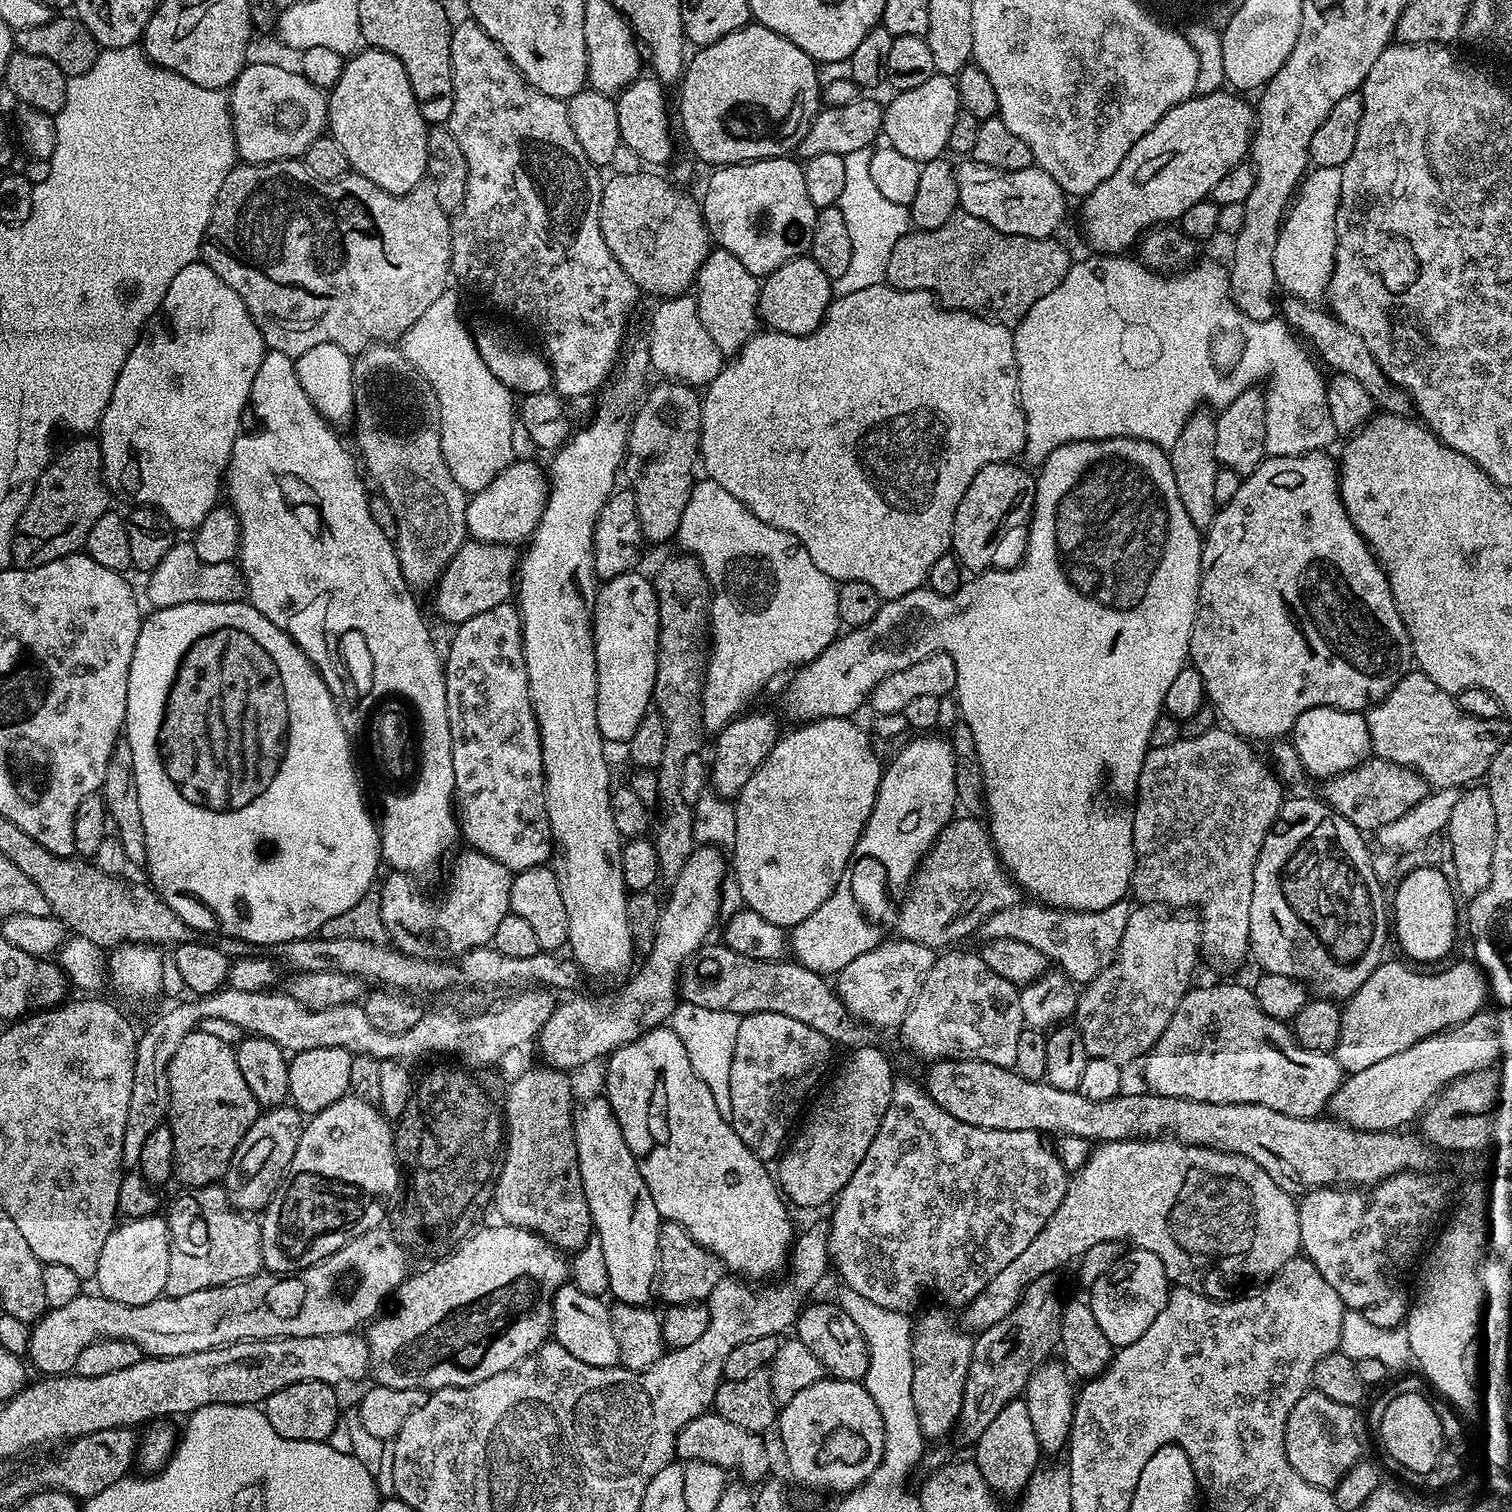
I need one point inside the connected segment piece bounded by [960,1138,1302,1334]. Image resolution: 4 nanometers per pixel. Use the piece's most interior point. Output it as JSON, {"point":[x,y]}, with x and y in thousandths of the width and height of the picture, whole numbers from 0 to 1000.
{"point":[792,799]}

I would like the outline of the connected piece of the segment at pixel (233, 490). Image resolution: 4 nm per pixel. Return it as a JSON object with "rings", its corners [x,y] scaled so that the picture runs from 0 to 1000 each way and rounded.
{"rings":[[[175,232],[173,239],[171,242],[171,247],[168,247],[168,253],[165,257],[165,267],[167,271],[169,269],[169,275],[175,283],[171,284],[170,286],[162,285],[154,291],[153,302],[149,313],[149,331],[151,328],[150,333],[155,339],[159,346],[157,374],[161,381],[163,399],[167,399],[171,403],[171,406],[179,409],[179,411],[187,413],[187,418],[188,414],[189,414],[189,417],[192,415],[197,421],[197,425],[200,425],[200,427],[202,427],[204,415],[206,418],[212,418],[212,419],[214,417],[214,419],[216,419],[217,414],[226,414],[226,415],[229,413],[234,414],[235,410],[233,410],[233,407],[235,407],[235,405],[238,405],[238,407],[257,407],[257,405],[259,405],[259,407],[265,407],[265,410],[267,410],[267,413],[275,413],[275,415],[283,415],[280,418],[278,418],[278,421],[280,421],[280,423],[286,423],[286,416],[282,408],[278,405],[278,402],[275,400],[274,396],[272,395],[274,394],[273,390],[271,389],[267,384],[260,355],[254,353],[252,349],[247,345],[247,341],[245,340],[245,325],[241,323],[241,315],[239,312],[239,315],[238,315],[238,312],[235,310],[236,302],[233,300],[233,302],[230,300],[229,295],[222,289],[223,284],[214,277],[214,274],[208,269],[208,266],[205,266],[202,258],[200,258],[200,253],[197,253],[196,239],[194,236],[186,233]]]}

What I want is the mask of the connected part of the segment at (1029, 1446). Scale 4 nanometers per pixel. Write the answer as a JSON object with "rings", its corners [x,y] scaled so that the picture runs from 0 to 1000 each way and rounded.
{"rings":[[[673,925],[663,930],[662,934],[657,937],[657,940],[652,944],[644,954],[644,959],[644,968],[647,970],[657,987],[662,990],[669,989],[669,991],[677,987],[681,978],[687,973],[688,968],[687,966],[689,965],[687,948],[684,947],[684,940],[681,940],[681,933],[679,933],[677,925]]]}

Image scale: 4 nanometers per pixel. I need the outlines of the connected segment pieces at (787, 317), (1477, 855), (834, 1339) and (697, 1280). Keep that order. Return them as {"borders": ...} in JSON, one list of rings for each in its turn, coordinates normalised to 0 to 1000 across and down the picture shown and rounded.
{"borders":[[[[532,168],[515,176],[508,183],[505,183],[503,189],[503,208],[509,218],[526,222],[535,222],[548,206],[548,202],[552,198],[552,188],[548,185],[546,179],[538,173],[536,169]]],[[[969,521],[966,524],[964,530],[962,530],[962,536],[959,538],[959,544],[956,548],[956,558],[959,562],[959,569],[960,566],[961,571],[960,579],[962,580],[962,588],[966,593],[977,593],[984,585],[985,573],[988,570],[989,556],[989,539],[983,521]]],[[[535,862],[526,872],[526,886],[529,886],[530,890],[533,890],[533,893],[536,893],[538,898],[541,898],[541,901],[544,901],[548,911],[571,913],[575,903],[575,896],[570,880],[567,880],[566,875],[562,872],[562,869],[560,869],[560,866],[557,866],[555,862],[536,862]]],[[[439,807],[435,813],[435,829],[437,837],[435,839],[435,857],[439,859],[440,863],[462,862],[468,860],[472,851],[480,843],[480,839],[473,829],[462,824],[459,819],[448,808]]]]}

